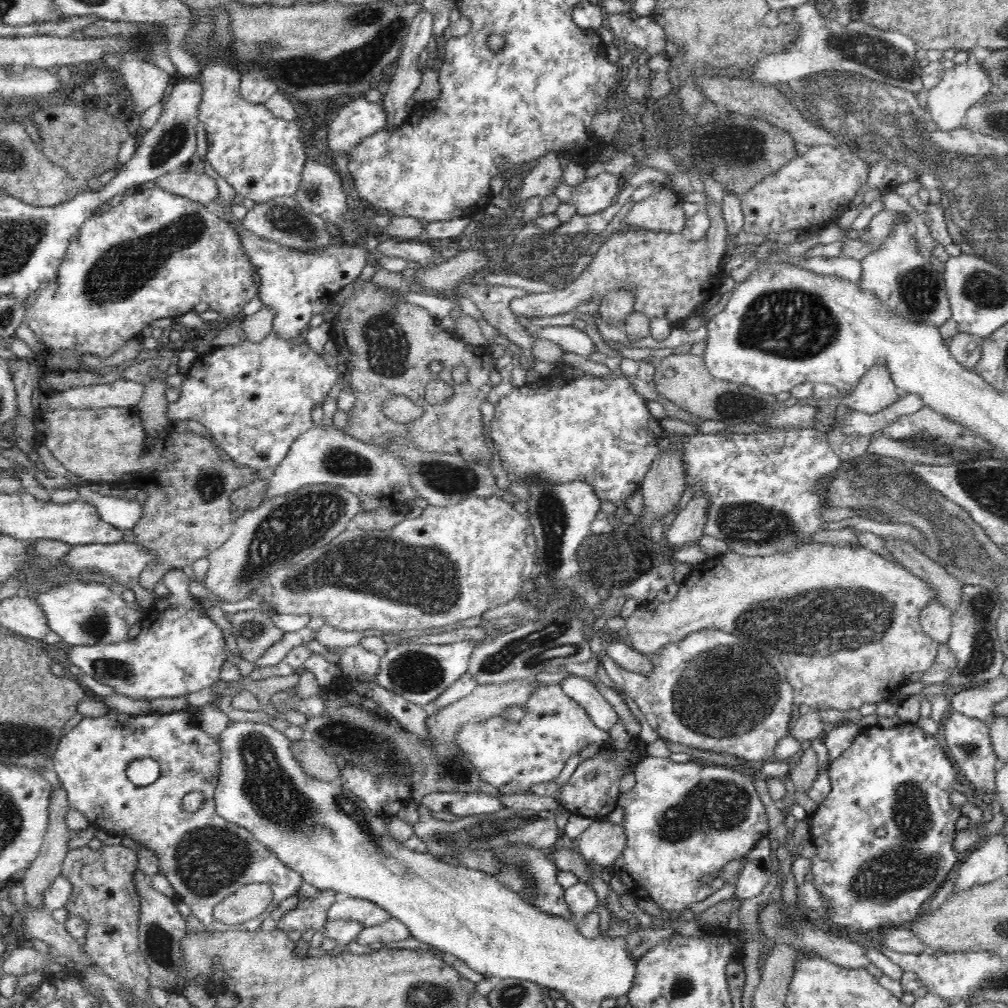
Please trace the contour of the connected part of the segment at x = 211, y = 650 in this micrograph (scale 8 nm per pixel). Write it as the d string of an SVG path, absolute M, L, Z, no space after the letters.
M180 568L170 569L160 580L170 594L159 598L164 602L158 602L158 610L160 616L172 618L150 618L146 614L134 638L116 644L72 647L67 653L70 662L100 684L114 688L116 694L132 700L178 698L212 687L222 679L222 668L228 663L226 632L208 618L202 600L192 596L188 580Z

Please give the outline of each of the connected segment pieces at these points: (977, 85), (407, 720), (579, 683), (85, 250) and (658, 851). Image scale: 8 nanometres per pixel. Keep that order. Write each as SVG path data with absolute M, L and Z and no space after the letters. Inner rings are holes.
M974 59L946 69L939 84L927 91L926 103L937 130L947 131L962 126L967 110L986 97L994 88L991 80L992 77L987 71L986 63L980 63Z
M376 680L372 682L356 682L356 689L370 699L374 699L376 704L382 709L388 709L394 718L401 724L406 732L415 734L418 738L428 736L428 712L424 707L414 704L399 694L392 693L386 688L378 685Z
M569 675L562 680L561 688L586 709L598 728L609 731L618 724L618 714L614 711L614 706L606 701L592 682L579 676Z
M158 185L150 189L130 191L124 196L118 206L112 206L110 210L106 210L106 212L102 212L98 216L92 215L88 217L77 231L78 238L69 242L66 252L60 261L60 266L57 268L57 277L53 281L48 282L48 284L42 285L36 291L37 298L34 300L34 303L26 306L26 314L24 314L26 326L47 348L76 349L81 353L104 360L104 358L110 358L130 339L136 338L143 327L150 325L154 320L160 320L160 318L175 320L176 317L194 310L194 306L199 302L209 304L210 309L218 314L222 314L222 316L236 315L242 313L242 308L258 294L258 287L256 287L252 276L253 266L244 252L234 227L231 227L227 221L218 217L212 207L204 207L194 200L184 198L180 194L174 194L174 192L170 192Z
M646 756L635 764L635 768L632 770L632 777L627 784L627 789L623 789L623 791L619 793L617 806L624 812L621 825L624 827L626 842L622 852L612 864L613 875L619 878L622 884L624 884L624 888L626 888L626 898L635 898L636 901L652 900L654 904L660 907L665 917L676 917L682 914L690 907L690 904L703 901L724 887L724 878L719 876L722 872L722 868L724 868L726 864L730 864L730 860L738 860L738 858L742 858L742 856L746 857L750 850L754 848L755 844L769 834L767 812L759 796L759 791L752 784L752 781L745 772L740 773L724 765L703 764L696 760L674 762L668 756ZM714 874L717 876L714 877L711 882L708 882L707 885L704 885L702 878L706 875Z

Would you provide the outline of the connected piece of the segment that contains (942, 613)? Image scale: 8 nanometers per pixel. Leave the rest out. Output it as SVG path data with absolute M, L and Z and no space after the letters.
M942 601L928 604L920 614L920 622L927 638L939 644L947 644L951 635L951 611Z

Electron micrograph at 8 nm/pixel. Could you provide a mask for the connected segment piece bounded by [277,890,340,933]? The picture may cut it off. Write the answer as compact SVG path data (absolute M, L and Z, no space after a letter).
M321 891L321 896L314 901L301 901L291 911L286 912L277 922L277 929L287 933L294 930L305 932L308 929L314 932L323 932L326 922L326 914L340 895L334 891Z

